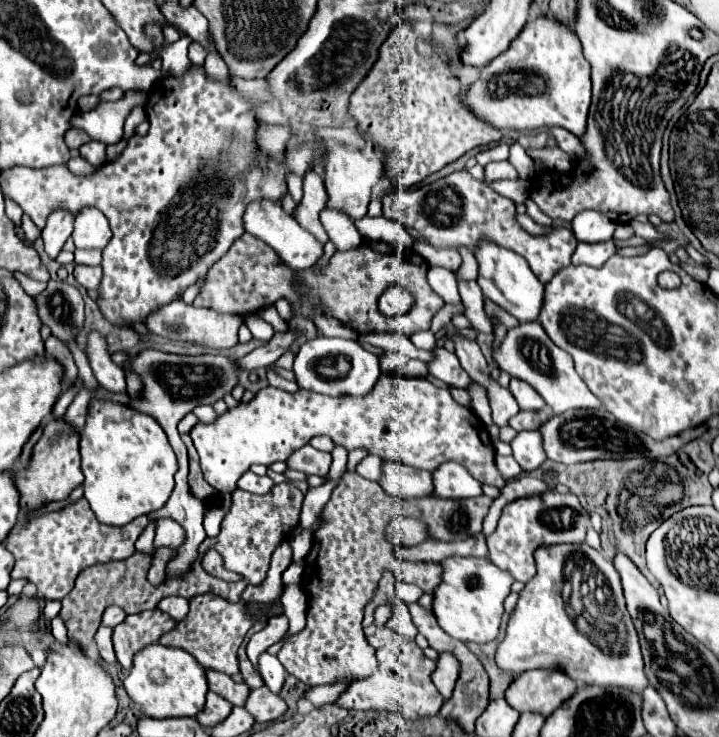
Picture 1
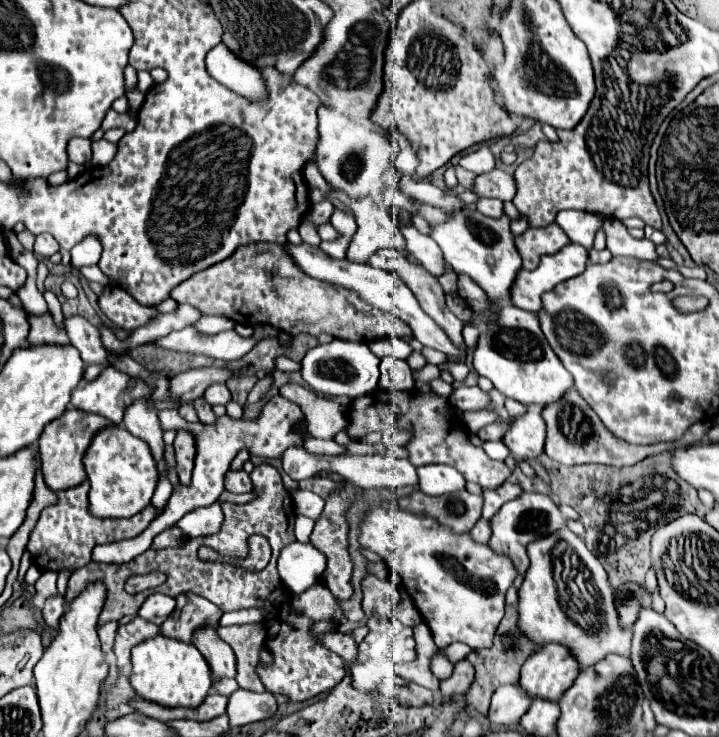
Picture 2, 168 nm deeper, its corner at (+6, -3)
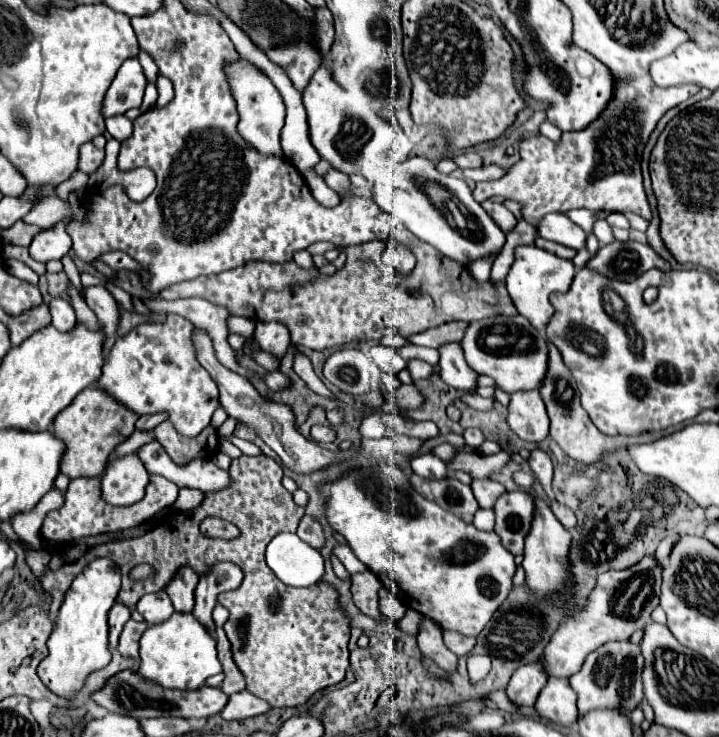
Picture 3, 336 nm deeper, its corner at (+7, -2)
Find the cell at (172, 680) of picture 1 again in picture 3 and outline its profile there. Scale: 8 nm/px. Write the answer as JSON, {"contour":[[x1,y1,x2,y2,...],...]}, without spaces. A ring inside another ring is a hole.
{"contour":[[173,613,171,619,159,625,151,625,139,641,139,655,139,675,161,685,163,689,197,691,205,685,207,677,223,673,213,635,205,627,201,627,201,623,193,615]]}

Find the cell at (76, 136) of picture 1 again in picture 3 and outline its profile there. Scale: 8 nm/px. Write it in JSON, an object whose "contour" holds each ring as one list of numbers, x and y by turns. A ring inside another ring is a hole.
{"contour":[[83,143,79,149,79,171,91,175,97,171,97,167,103,163,105,151,97,149,93,143]]}

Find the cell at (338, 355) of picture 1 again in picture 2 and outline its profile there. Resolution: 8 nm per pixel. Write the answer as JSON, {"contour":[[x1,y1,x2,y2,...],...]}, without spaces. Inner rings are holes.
{"contour":[[332,340,330,344,320,344,302,360,302,378,318,392,330,394,330,396,348,396,358,398,364,394,370,394,378,388,378,370,380,358,370,352,370,348,364,342,348,342,348,340]]}

